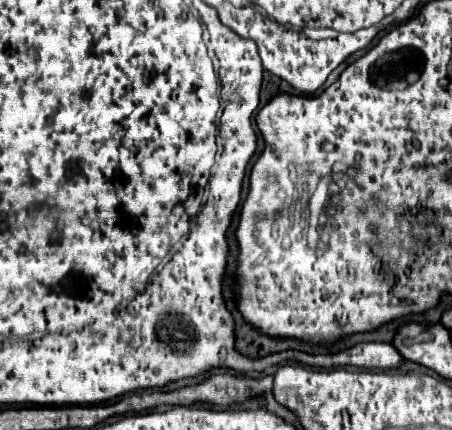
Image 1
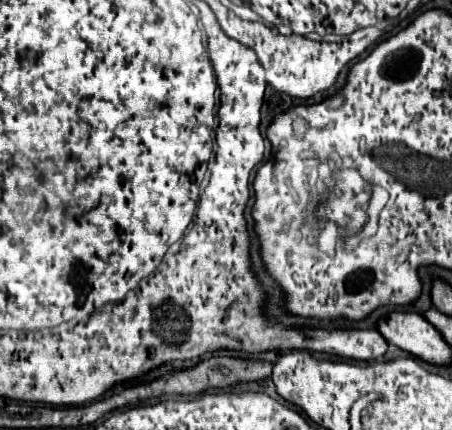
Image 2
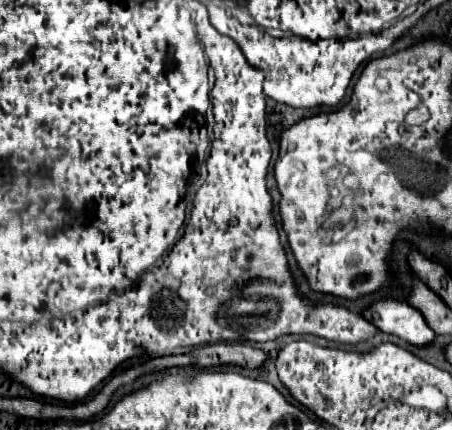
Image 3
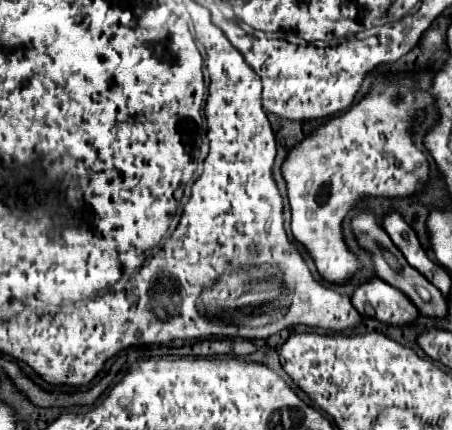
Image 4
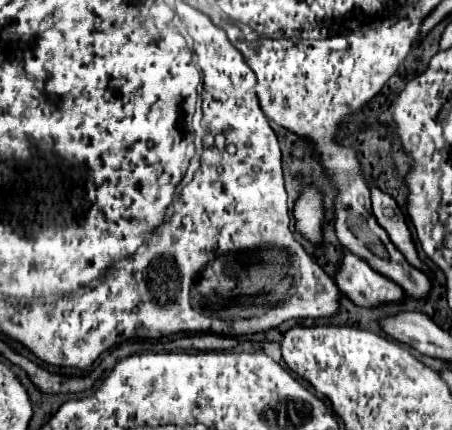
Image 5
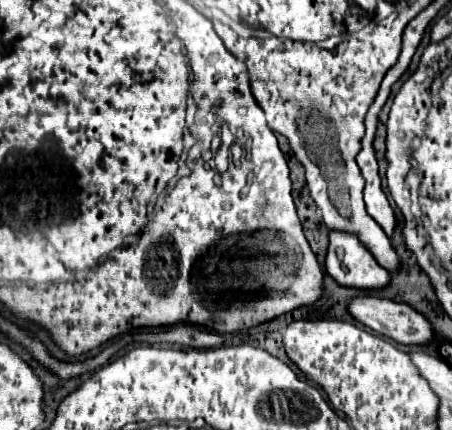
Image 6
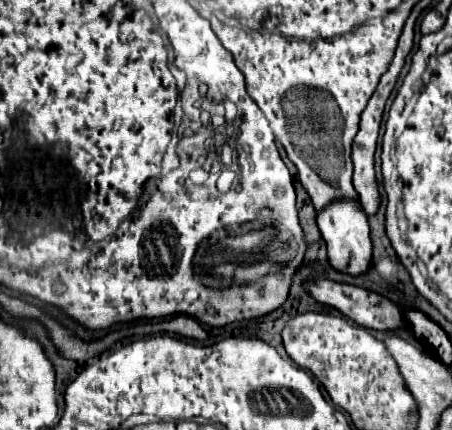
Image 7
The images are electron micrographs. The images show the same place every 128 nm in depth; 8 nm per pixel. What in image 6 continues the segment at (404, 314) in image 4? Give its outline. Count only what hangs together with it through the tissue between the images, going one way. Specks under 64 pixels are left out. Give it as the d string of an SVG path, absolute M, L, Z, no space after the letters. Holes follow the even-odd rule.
M328 230L328 238L330 238L330 244L328 244L324 268L338 284L352 286L352 288L382 288L388 284L390 280L388 270L376 262L372 252L366 250L366 246L360 242L356 234L344 232L344 230Z

